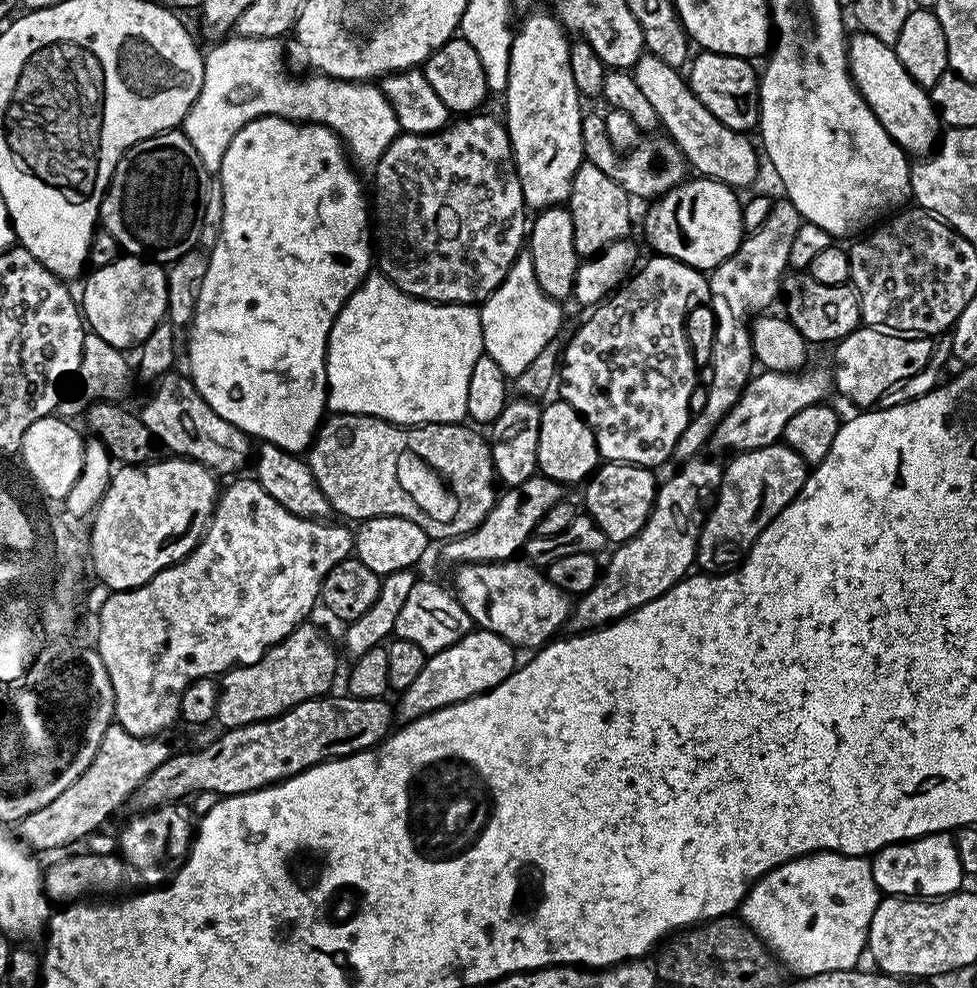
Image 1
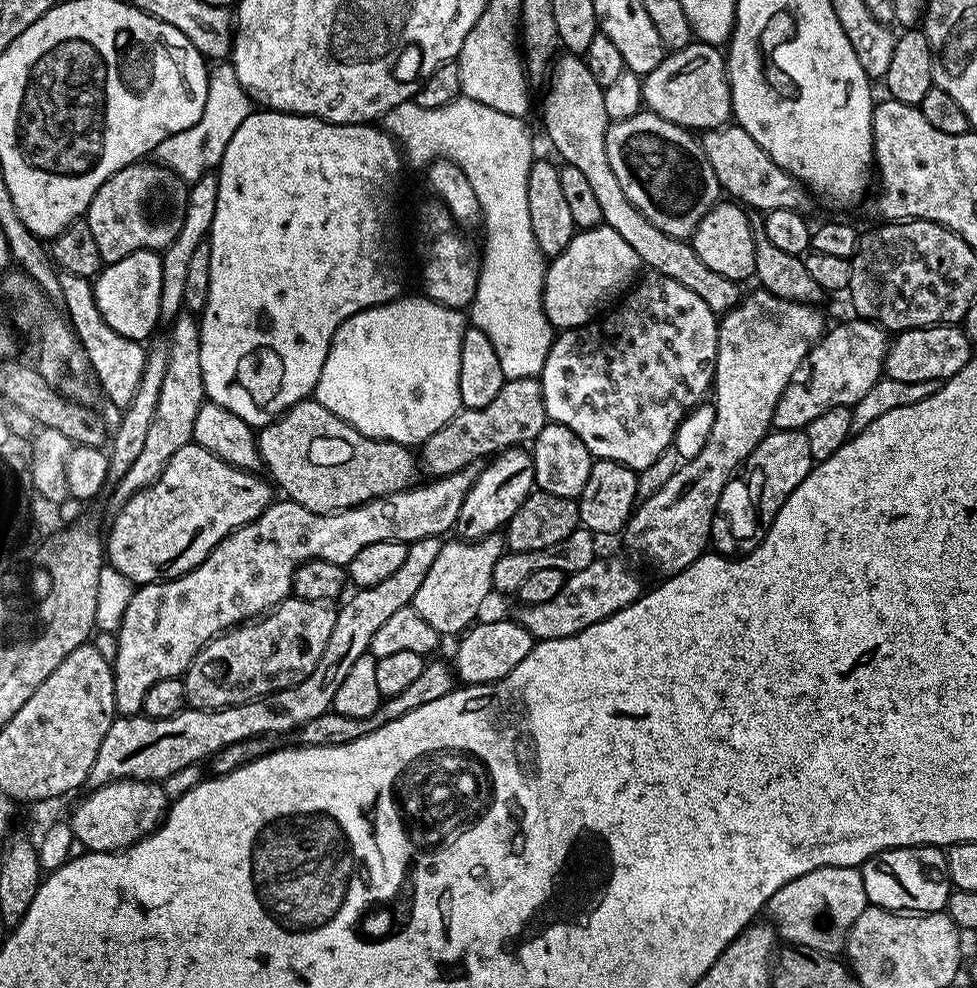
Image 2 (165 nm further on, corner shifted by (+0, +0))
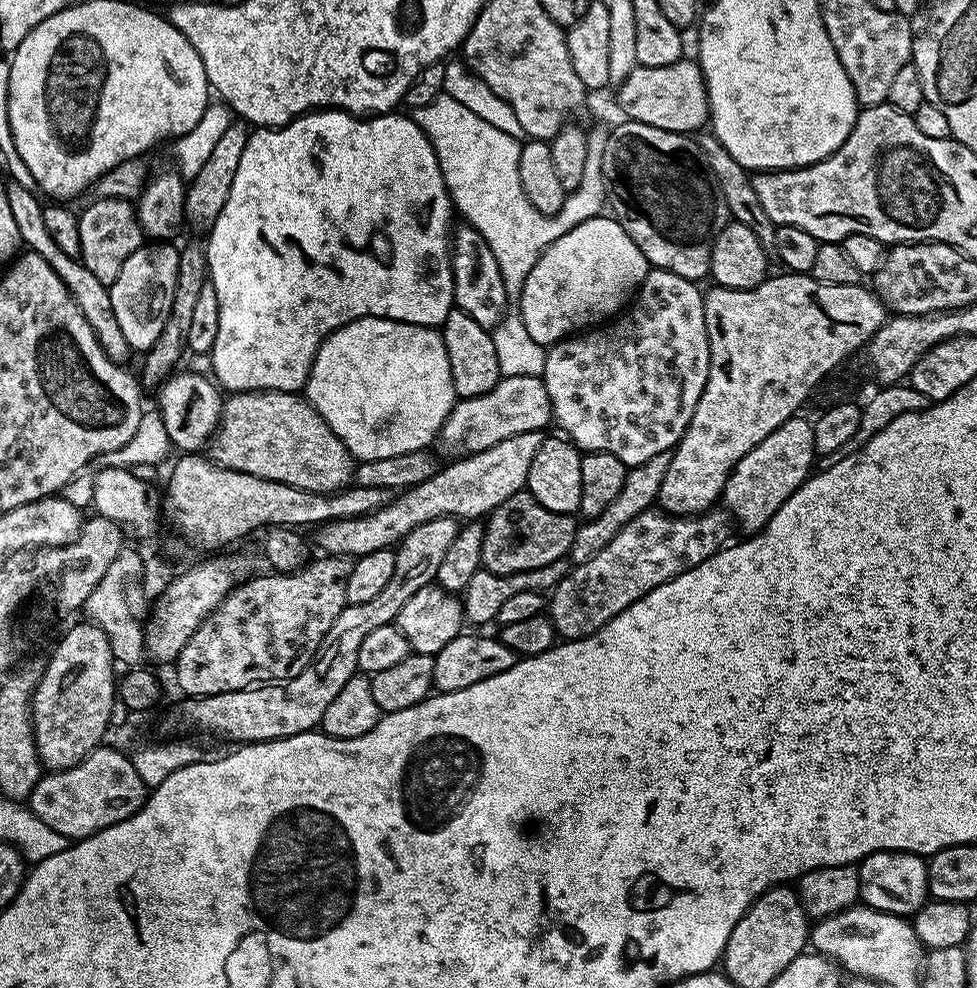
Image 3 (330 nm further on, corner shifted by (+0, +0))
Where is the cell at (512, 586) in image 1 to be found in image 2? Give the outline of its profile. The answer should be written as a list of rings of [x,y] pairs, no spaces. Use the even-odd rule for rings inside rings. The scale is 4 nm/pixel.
[[[612,556],[605,560],[604,557],[597,558],[586,566],[586,570],[571,573],[565,579],[562,590],[558,590],[550,602],[523,605],[519,609],[518,623],[537,641],[566,638],[610,618],[618,610],[640,599],[641,595],[640,576],[626,561],[615,560]]]

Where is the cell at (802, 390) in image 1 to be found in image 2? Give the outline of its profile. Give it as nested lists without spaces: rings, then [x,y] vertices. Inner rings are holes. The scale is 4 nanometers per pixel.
[[[851,318],[825,331],[820,343],[808,350],[802,371],[786,386],[778,406],[774,406],[772,428],[785,432],[803,430],[818,414],[826,414],[834,406],[857,404],[885,375],[884,359],[888,356],[890,336],[887,331],[869,320]]]

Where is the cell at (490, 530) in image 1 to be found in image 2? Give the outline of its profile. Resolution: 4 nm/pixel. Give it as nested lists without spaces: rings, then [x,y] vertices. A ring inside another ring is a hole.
[[[500,534],[474,541],[452,538],[449,544],[448,541],[441,543],[438,559],[434,561],[434,566],[430,566],[426,579],[423,580],[418,594],[414,594],[410,606],[415,612],[422,614],[422,618],[426,618],[426,622],[430,622],[430,626],[434,626],[441,637],[455,637],[463,633],[479,617],[476,615],[487,602],[488,595],[493,595],[494,562],[498,562],[505,551],[504,537]]]

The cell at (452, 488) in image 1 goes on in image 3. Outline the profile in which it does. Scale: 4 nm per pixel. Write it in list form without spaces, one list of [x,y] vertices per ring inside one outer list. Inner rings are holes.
[[[233,392],[224,400],[220,427],[210,441],[210,459],[223,468],[254,474],[263,480],[282,482],[315,492],[341,491],[353,479],[354,458],[334,430],[314,411],[307,399],[294,392]]]

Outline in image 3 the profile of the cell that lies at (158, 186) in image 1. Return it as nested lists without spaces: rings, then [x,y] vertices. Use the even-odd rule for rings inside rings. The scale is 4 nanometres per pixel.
[[[96,198],[93,201],[85,212],[79,213],[78,236],[82,238],[82,250],[78,258],[86,270],[98,278],[98,282],[111,285],[130,254],[134,254],[145,243],[146,237],[133,201],[118,198]]]

